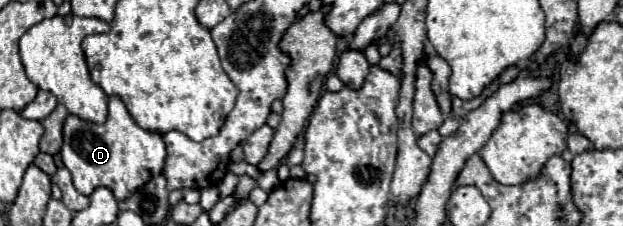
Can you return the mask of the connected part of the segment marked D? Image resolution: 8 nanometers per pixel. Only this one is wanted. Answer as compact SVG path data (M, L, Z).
M118 95L108 99L108 119L100 123L84 121L76 115L68 115L64 121L64 143L60 149L62 163L72 173L72 181L78 193L90 195L96 187L108 187L118 201L126 199L142 187L152 175L158 175L164 167L166 149L162 135L146 131L130 117Z

